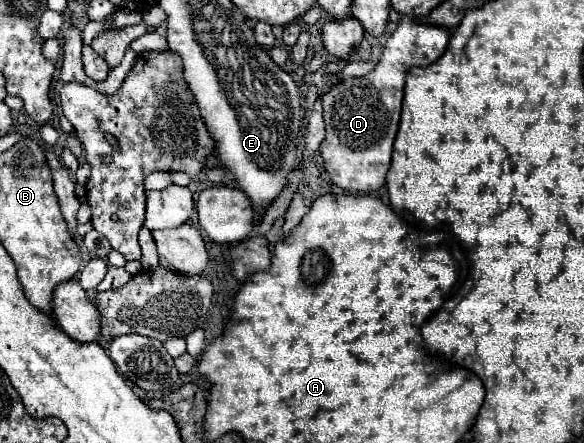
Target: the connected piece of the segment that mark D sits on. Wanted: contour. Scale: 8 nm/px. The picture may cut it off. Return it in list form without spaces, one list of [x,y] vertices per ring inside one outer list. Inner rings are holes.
[[[403,17],[395,33],[387,39],[377,67],[369,75],[361,79],[343,79],[321,97],[327,135],[319,145],[319,153],[331,181],[337,187],[369,193],[385,185],[401,117],[405,75],[411,67],[427,67],[435,63],[435,59],[443,55],[447,43],[449,29],[421,25]]]

